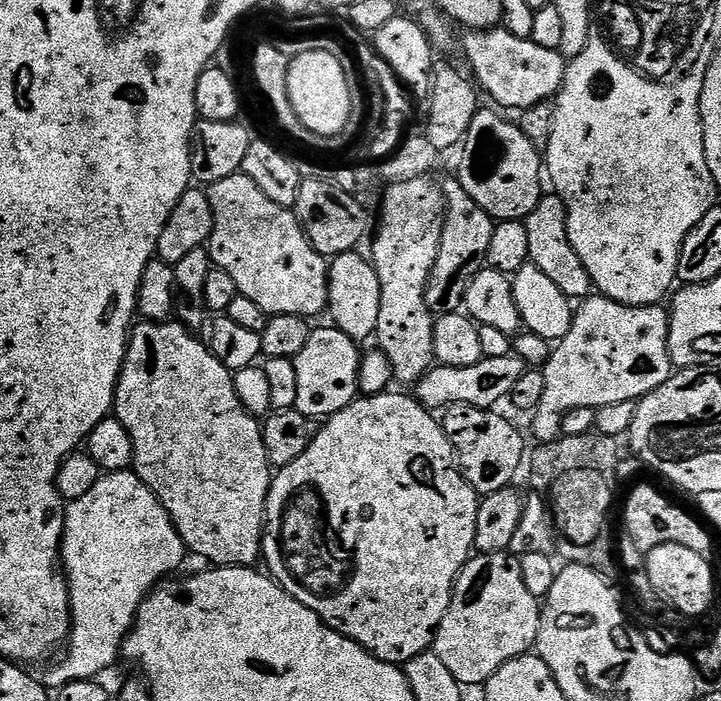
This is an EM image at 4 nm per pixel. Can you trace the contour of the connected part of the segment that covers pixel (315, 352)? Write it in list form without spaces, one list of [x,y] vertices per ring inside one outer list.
[[[327,326],[327,328],[313,327],[309,331],[306,346],[302,346],[302,354],[298,354],[294,361],[294,378],[298,380],[295,411],[309,418],[315,416],[327,418],[346,410],[346,406],[350,406],[357,400],[362,352],[356,348],[359,348],[357,341],[348,337],[342,329]]]

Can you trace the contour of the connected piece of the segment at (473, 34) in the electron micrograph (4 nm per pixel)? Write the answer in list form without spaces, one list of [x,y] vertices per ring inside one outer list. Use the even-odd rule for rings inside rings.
[[[500,26],[491,30],[468,30],[463,34],[465,36],[460,40],[460,48],[468,59],[467,71],[482,92],[484,87],[485,94],[494,103],[501,104],[496,105],[501,109],[533,108],[536,104],[551,101],[560,91],[566,60],[557,49],[538,46],[532,39],[514,38],[514,34],[504,31]]]

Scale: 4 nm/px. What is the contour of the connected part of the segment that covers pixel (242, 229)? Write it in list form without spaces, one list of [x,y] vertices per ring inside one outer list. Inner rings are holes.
[[[237,174],[230,178],[222,178],[222,182],[214,182],[207,185],[208,202],[212,211],[212,237],[208,239],[206,245],[211,263],[215,265],[219,271],[230,274],[230,278],[234,282],[237,293],[246,298],[250,298],[250,302],[254,302],[254,306],[261,308],[268,316],[303,316],[305,318],[313,318],[325,311],[328,306],[328,267],[329,261],[323,256],[319,256],[314,250],[314,246],[310,246],[310,242],[304,237],[304,232],[300,228],[300,223],[296,221],[296,214],[292,208],[283,208],[280,204],[270,202],[268,198],[256,186],[254,182],[250,182],[250,178],[246,178],[243,174]]]

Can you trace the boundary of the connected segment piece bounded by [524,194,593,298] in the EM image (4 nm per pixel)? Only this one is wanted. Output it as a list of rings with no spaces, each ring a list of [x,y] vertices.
[[[555,194],[541,195],[538,206],[528,215],[524,221],[526,226],[526,239],[530,244],[528,254],[529,261],[558,286],[562,294],[569,298],[584,298],[593,291],[592,280],[588,277],[588,271],[574,254],[574,248],[570,246],[568,237],[568,211],[560,197]]]

